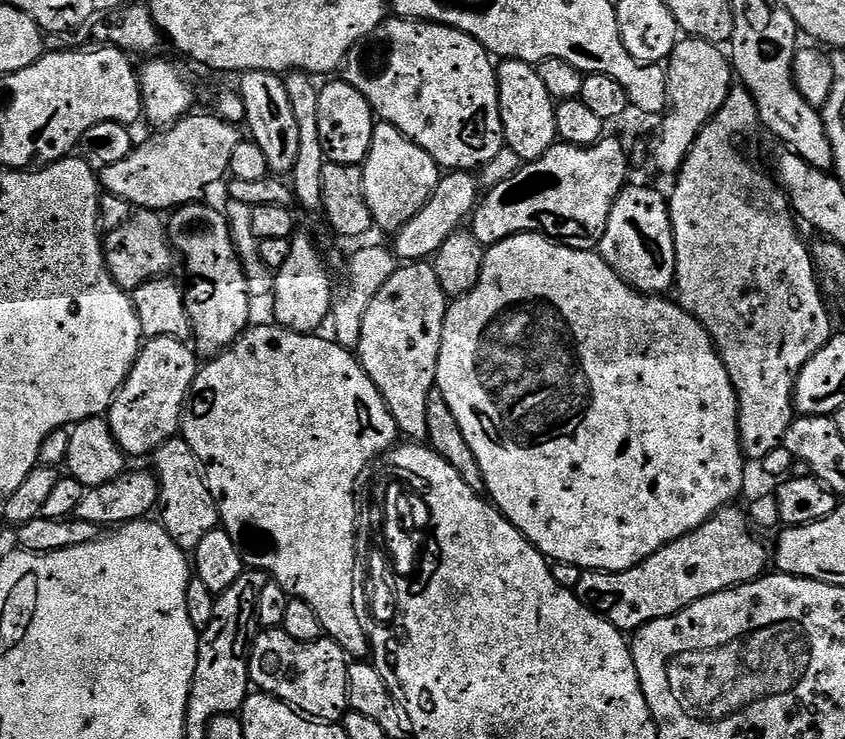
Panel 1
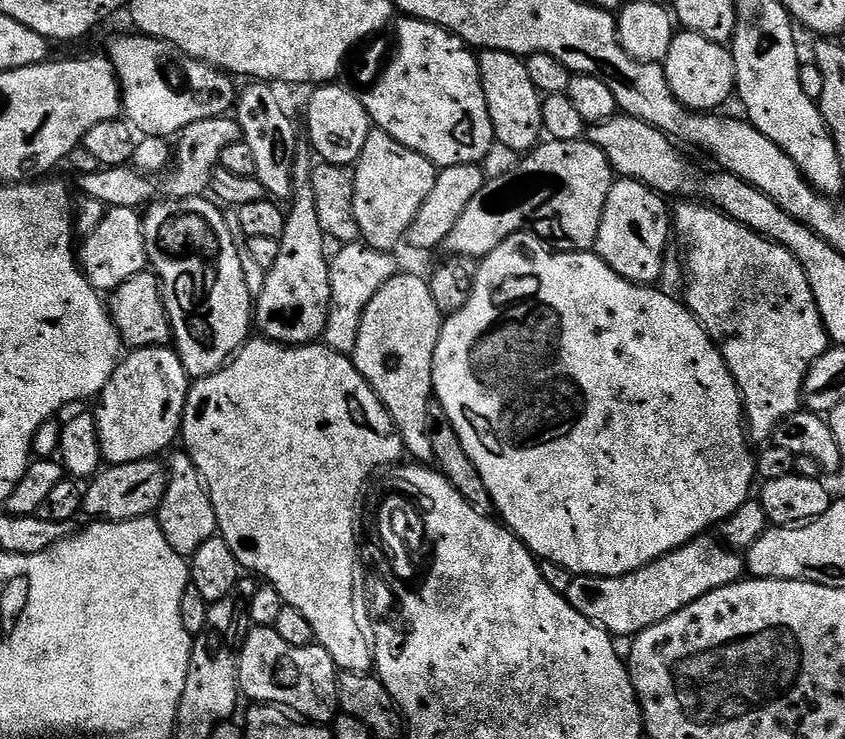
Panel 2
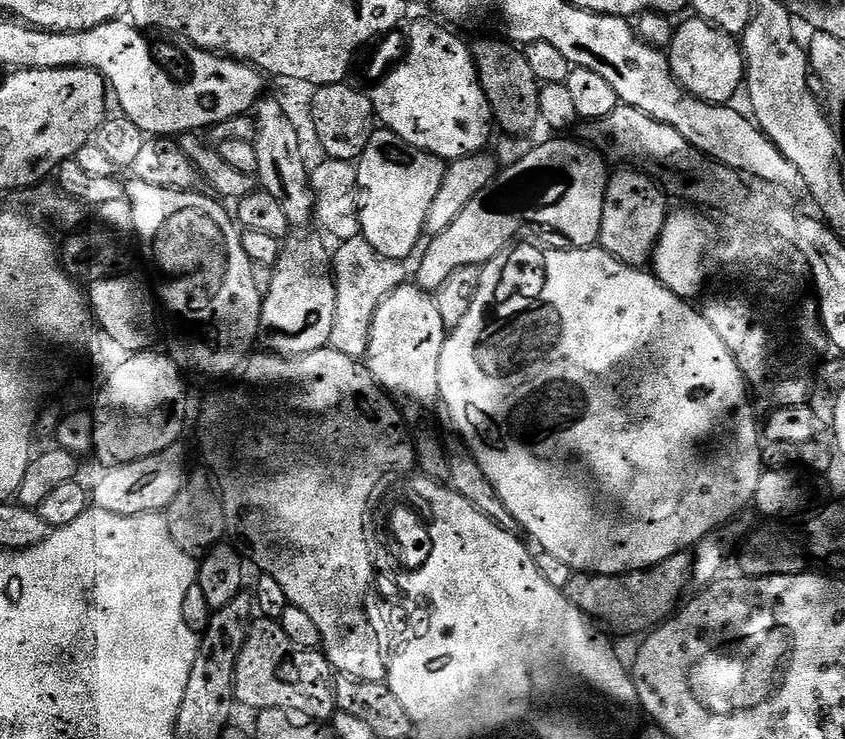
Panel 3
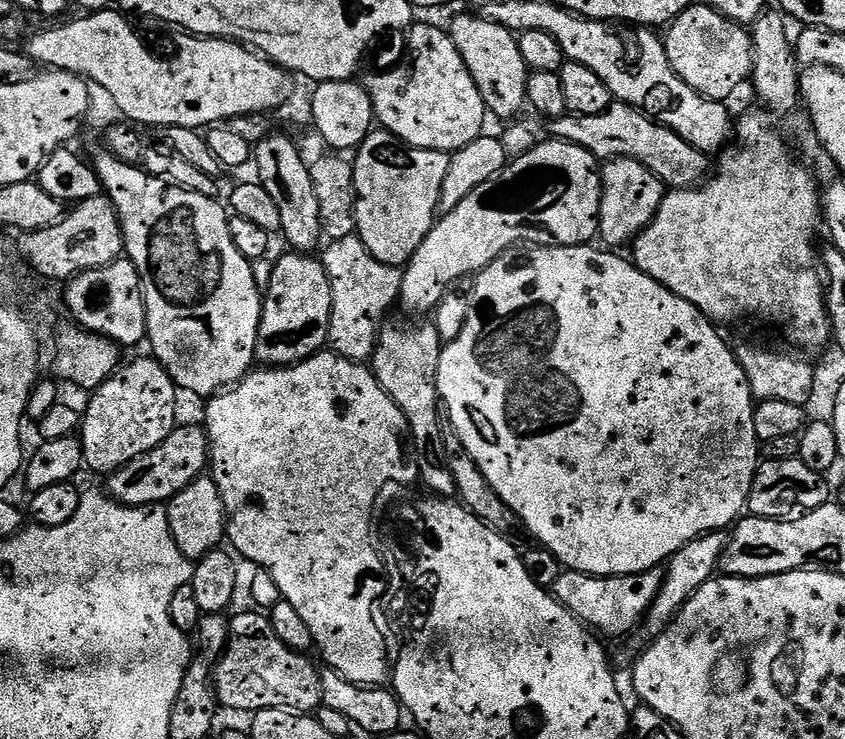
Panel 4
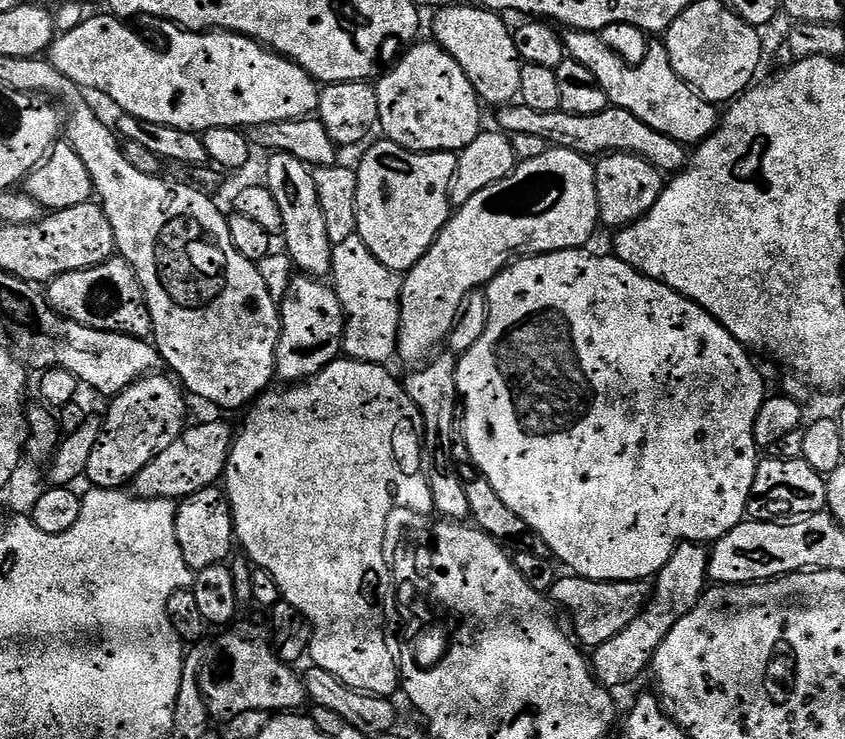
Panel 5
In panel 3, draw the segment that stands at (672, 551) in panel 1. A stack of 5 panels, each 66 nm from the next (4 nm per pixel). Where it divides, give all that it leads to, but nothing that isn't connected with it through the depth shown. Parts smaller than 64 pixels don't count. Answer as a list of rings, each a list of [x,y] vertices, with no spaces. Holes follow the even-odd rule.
[[[681,554],[666,558],[645,571],[626,572],[622,576],[576,574],[562,591],[575,608],[584,611],[585,616],[605,620],[620,632],[644,634],[663,624],[677,611],[680,595],[687,584],[690,584],[690,560]]]

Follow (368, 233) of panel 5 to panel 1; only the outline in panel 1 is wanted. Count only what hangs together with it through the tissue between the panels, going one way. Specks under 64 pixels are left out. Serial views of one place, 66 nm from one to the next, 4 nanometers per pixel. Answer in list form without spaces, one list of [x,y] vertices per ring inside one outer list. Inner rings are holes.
[[[377,123],[372,131],[372,141],[368,156],[362,165],[364,170],[364,193],[366,206],[370,206],[372,223],[377,229],[395,234],[404,227],[418,210],[432,197],[438,186],[442,169],[422,146],[418,146],[410,138],[406,138],[389,124]]]

